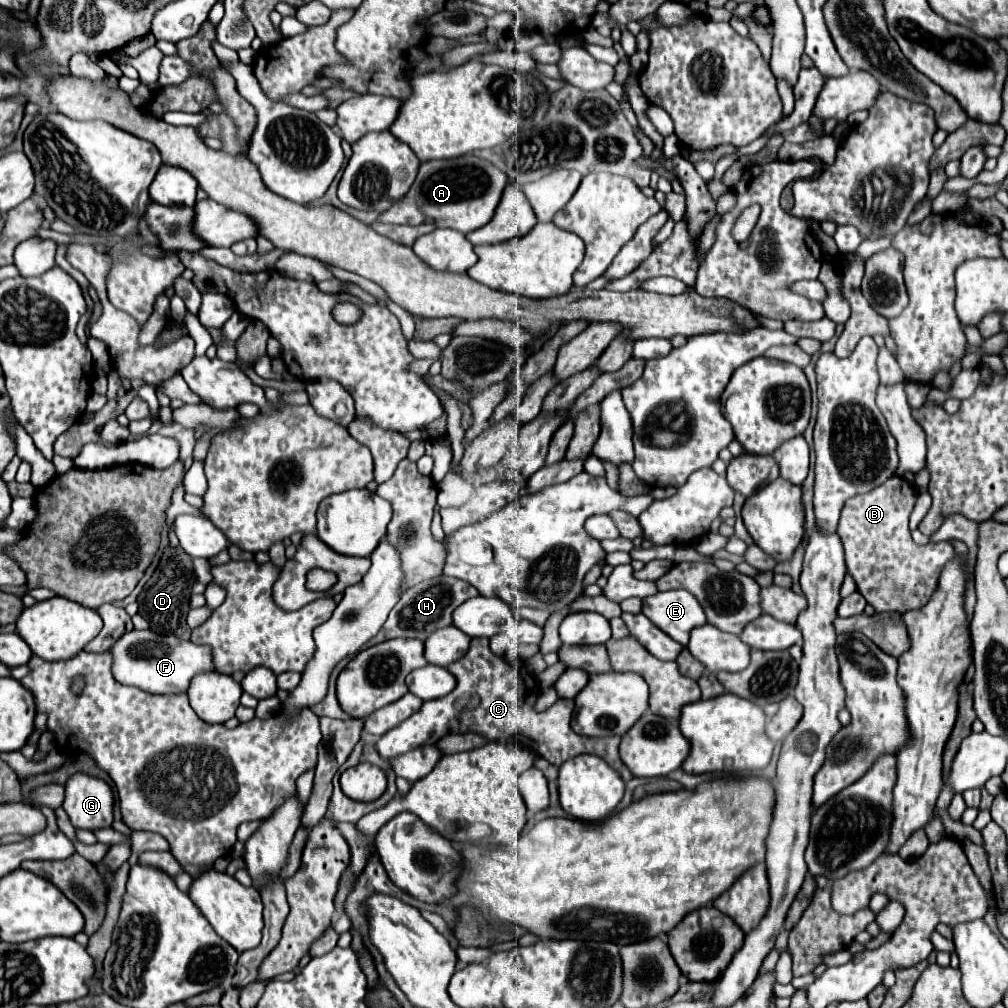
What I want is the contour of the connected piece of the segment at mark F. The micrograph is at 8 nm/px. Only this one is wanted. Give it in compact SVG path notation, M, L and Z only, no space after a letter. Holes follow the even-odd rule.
M132 629L124 633L112 647L112 675L122 685L134 685L148 693L180 693L186 691L190 679L200 671L214 669L210 647L182 641L176 635L158 635L154 631ZM146 645L146 653L144 653Z

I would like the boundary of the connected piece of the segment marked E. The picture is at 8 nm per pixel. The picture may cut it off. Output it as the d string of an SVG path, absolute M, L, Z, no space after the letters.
M686 589L656 593L642 601L642 613L680 645L688 643L694 627L706 623L702 605Z

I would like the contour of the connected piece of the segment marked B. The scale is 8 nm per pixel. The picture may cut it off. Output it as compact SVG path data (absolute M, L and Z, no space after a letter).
M892 475L870 493L854 495L842 507L838 535L844 543L848 575L852 575L858 591L864 595L868 605L874 607L876 613L904 613L924 607L936 591L942 569L956 557L954 545L950 541L930 541L926 545L916 545L912 541L908 517L916 499L916 487L906 479Z

